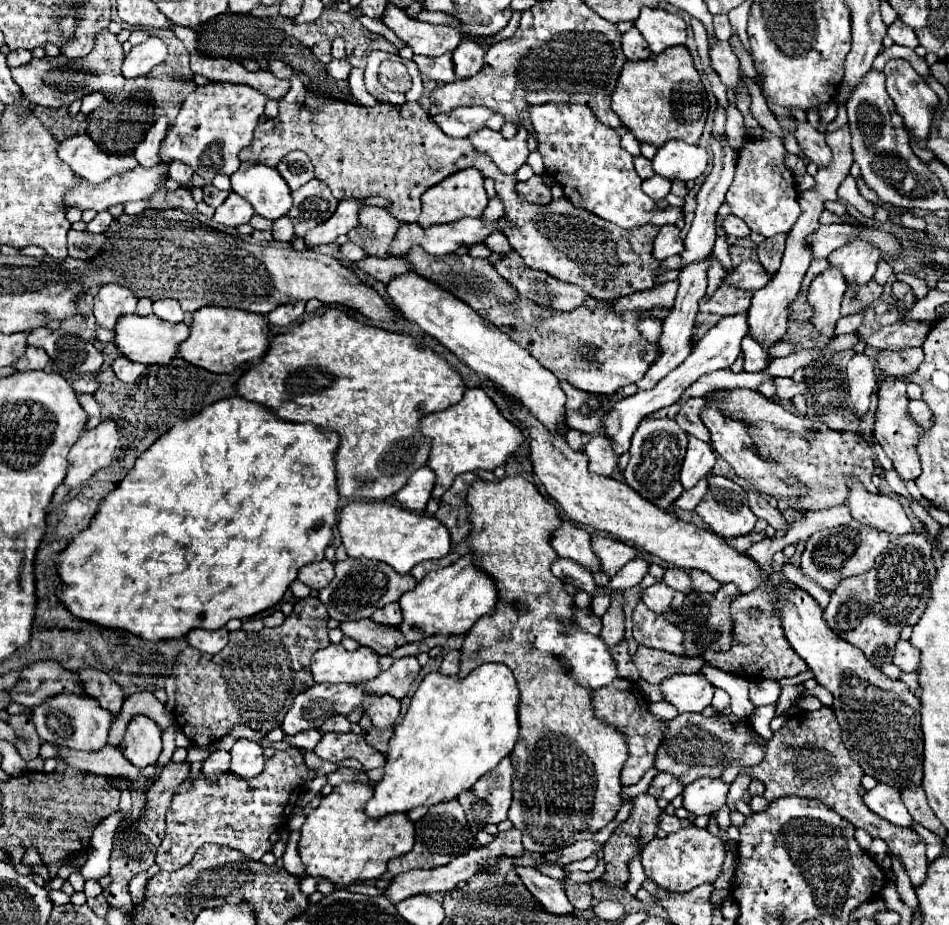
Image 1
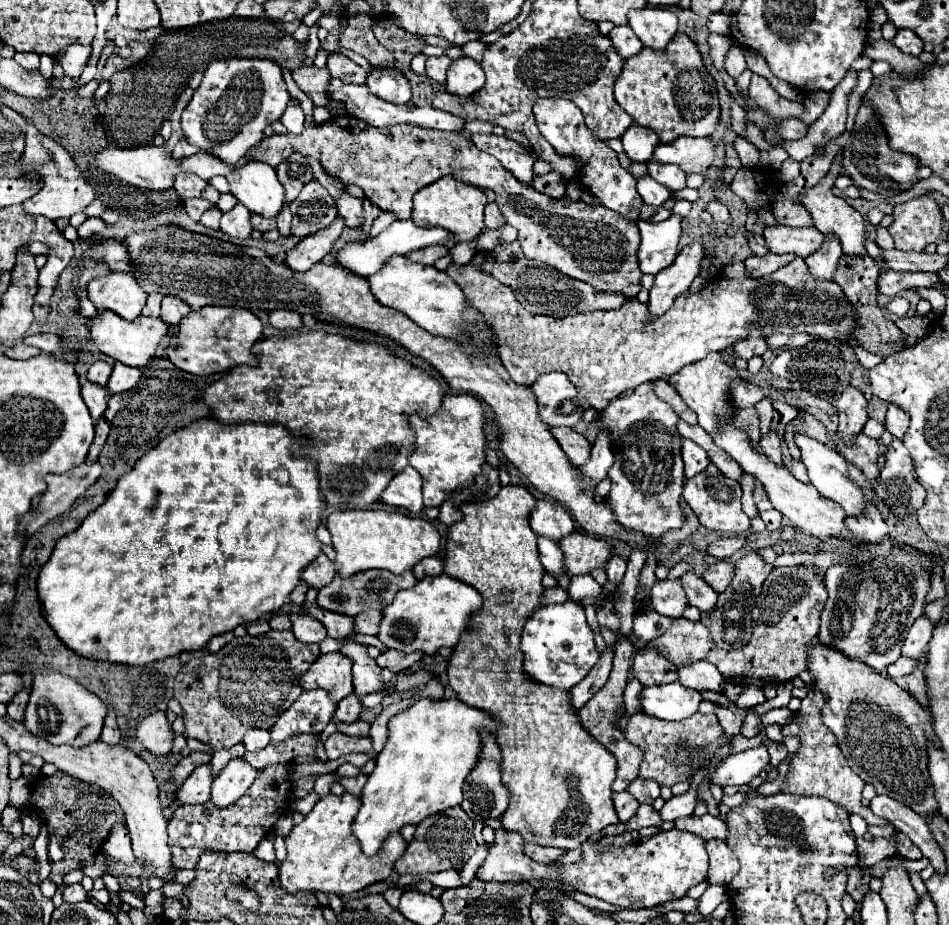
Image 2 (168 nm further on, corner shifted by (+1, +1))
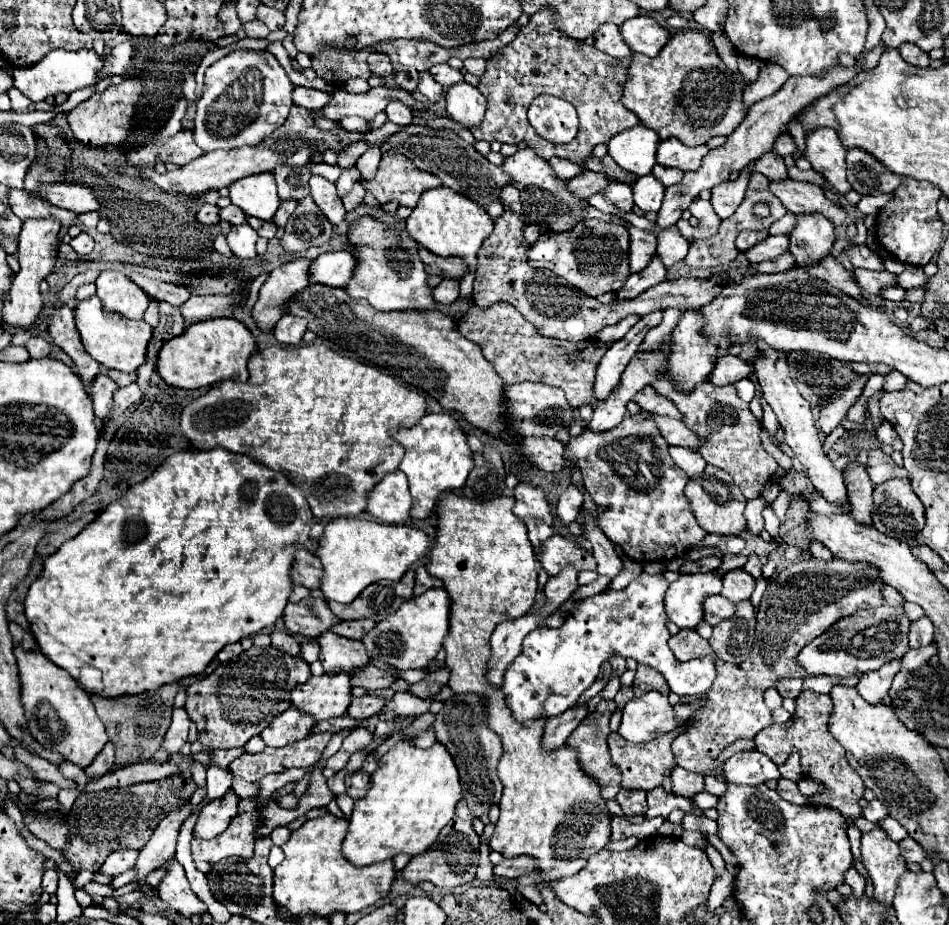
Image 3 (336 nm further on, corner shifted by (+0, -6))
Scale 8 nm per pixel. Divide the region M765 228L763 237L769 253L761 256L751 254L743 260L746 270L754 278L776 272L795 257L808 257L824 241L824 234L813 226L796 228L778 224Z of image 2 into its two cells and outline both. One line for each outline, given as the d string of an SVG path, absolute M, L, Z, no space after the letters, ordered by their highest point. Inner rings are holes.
M778 224L765 228L763 237L772 253L792 253L795 257L806 258L808 254L815 253L824 241L824 234L813 226L796 228Z
M769 252L761 256L751 254L746 260L743 260L743 263L745 263L746 270L752 277L759 278L776 272L784 265L791 263L794 258L795 255L792 255L792 253L777 254Z

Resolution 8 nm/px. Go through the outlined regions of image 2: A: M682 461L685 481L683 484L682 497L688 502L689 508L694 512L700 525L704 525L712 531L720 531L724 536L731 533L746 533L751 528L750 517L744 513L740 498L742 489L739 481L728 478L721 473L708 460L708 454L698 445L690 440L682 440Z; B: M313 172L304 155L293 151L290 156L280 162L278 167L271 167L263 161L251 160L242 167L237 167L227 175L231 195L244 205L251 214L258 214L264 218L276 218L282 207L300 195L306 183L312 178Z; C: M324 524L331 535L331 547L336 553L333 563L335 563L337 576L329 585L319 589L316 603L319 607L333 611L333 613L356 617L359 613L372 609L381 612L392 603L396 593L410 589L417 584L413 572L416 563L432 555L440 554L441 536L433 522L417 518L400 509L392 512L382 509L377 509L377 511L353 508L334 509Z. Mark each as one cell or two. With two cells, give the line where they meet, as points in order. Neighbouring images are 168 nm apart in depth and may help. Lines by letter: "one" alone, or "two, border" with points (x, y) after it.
A: two, border (710, 462), (702, 471), (694, 476), (685, 478)
B: two, border (276, 168), (277, 180), (282, 185), (284, 198), (288, 202)
C: two, border (412, 570), (407, 568), (400, 574), (394, 574), (372, 568), (346, 579), (337, 576)

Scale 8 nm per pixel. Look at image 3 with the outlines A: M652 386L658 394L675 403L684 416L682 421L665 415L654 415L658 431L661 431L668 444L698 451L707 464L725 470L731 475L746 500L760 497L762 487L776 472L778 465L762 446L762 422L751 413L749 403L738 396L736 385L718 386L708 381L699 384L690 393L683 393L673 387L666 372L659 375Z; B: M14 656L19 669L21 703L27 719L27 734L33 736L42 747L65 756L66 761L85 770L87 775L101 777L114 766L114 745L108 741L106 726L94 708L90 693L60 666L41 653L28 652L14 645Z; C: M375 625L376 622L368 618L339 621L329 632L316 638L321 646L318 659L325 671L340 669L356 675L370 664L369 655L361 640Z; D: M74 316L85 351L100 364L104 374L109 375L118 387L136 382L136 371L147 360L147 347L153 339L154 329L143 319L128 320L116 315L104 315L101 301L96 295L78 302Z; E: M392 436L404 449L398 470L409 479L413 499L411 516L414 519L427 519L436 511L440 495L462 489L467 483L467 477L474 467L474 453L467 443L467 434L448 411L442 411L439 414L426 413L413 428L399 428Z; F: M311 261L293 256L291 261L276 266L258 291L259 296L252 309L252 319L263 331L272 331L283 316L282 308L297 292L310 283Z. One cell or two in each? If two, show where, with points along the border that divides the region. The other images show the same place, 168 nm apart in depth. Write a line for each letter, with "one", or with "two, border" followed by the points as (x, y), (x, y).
A: two, border (681, 421), (703, 441), (697, 448), (698, 450)
B: two, border (108, 741), (93, 758), (93, 761), (83, 768)
C: two, border (329, 631), (344, 637), (360, 640)
D: two, border (103, 370), (110, 368), (126, 373), (135, 373)
E: one
F: one

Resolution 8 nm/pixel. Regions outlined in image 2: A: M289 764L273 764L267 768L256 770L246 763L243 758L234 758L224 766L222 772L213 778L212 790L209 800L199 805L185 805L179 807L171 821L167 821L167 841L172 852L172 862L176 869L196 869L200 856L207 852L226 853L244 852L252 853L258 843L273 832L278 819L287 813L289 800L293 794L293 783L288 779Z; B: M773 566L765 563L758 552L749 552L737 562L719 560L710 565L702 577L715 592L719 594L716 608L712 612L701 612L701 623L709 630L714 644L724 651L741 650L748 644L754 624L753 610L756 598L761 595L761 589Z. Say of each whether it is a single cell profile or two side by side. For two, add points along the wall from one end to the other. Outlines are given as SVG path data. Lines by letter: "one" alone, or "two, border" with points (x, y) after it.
A: two, border (259, 770), (245, 793), (234, 804), (218, 808), (214, 807), (210, 800)
B: two, border (735, 563), (734, 575), (730, 583), (723, 591), (718, 593)

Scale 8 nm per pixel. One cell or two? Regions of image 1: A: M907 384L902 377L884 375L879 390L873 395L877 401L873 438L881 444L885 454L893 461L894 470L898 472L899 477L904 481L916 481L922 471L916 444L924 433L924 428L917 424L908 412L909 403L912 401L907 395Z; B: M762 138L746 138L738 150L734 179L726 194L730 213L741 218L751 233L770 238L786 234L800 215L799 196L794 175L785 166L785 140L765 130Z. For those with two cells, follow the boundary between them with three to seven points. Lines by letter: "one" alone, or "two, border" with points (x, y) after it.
A: one
B: one

